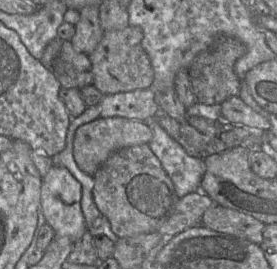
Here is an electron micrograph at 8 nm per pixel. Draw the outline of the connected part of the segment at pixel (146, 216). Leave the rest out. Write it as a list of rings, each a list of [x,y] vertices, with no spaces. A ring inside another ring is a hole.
[[[148,144],[113,152],[93,176],[93,199],[119,238],[157,232],[175,212],[179,196]]]

